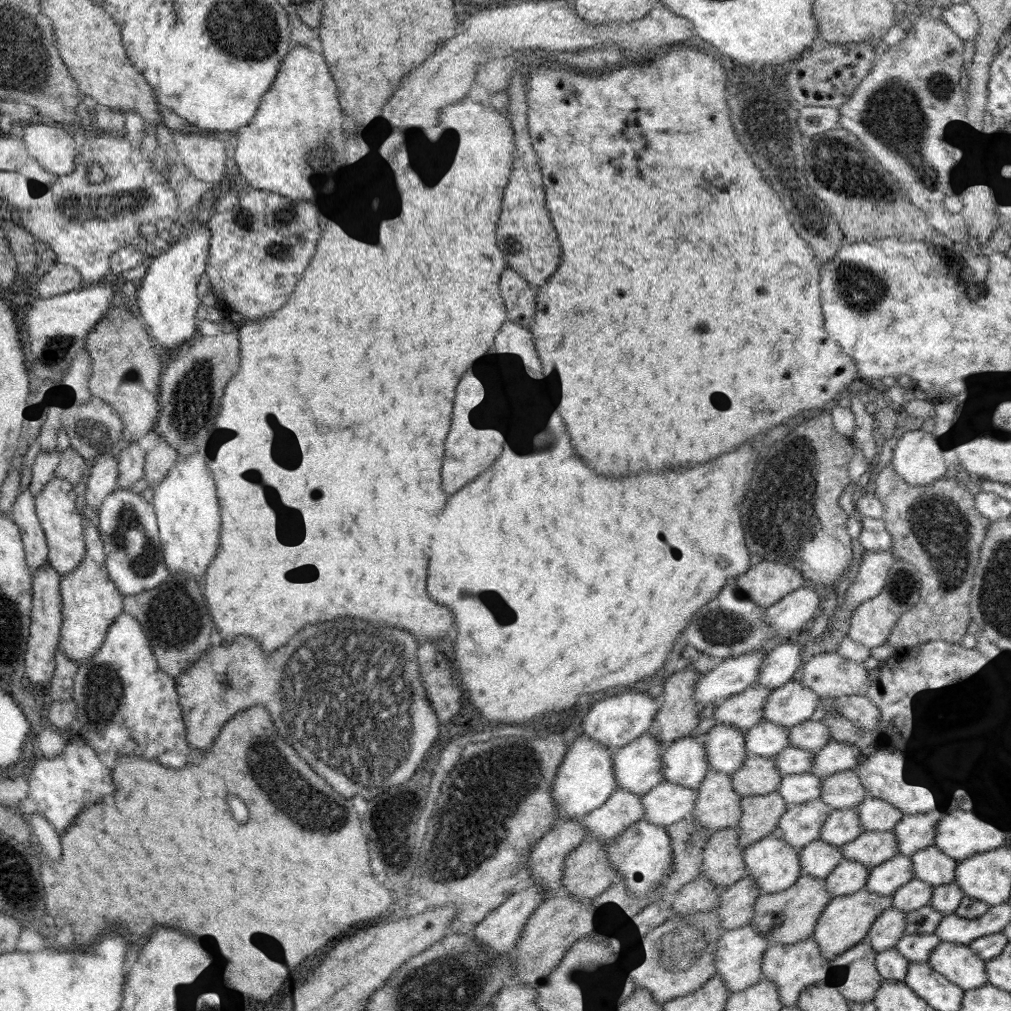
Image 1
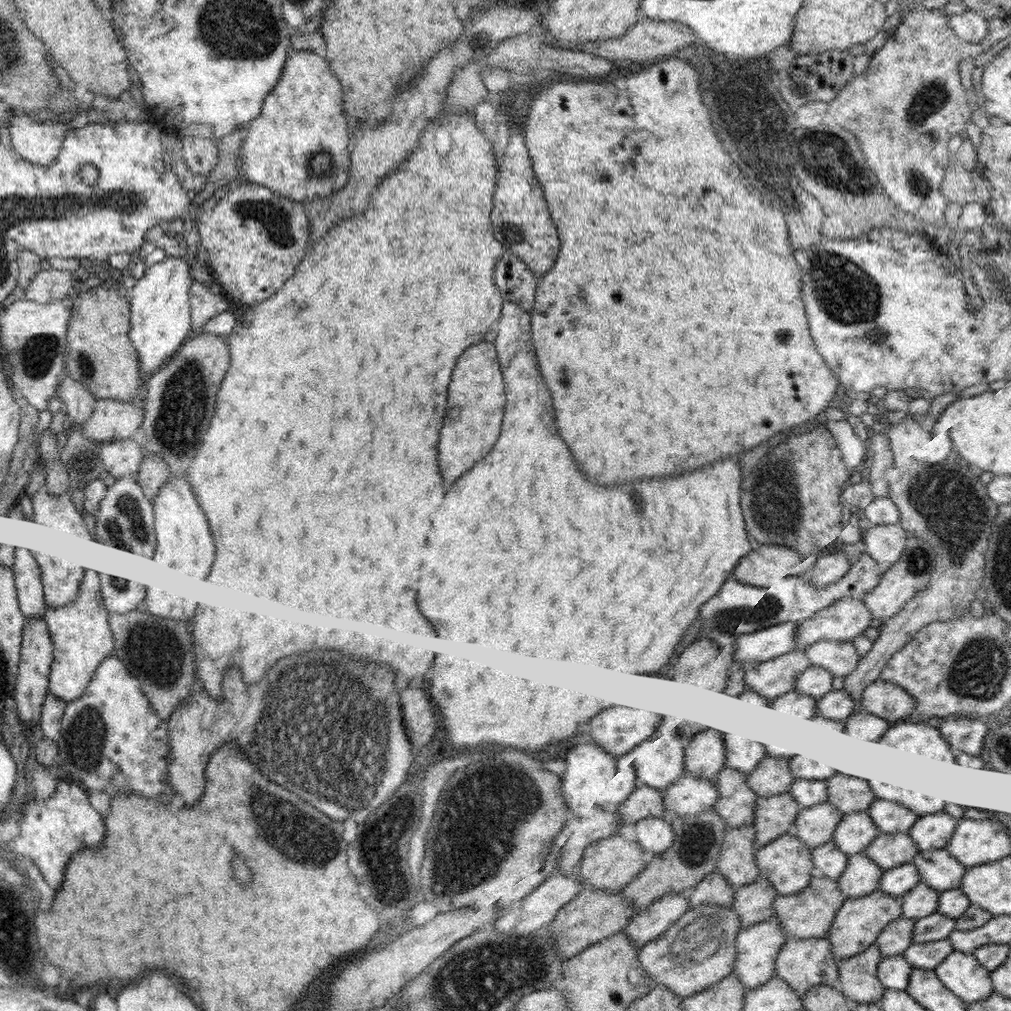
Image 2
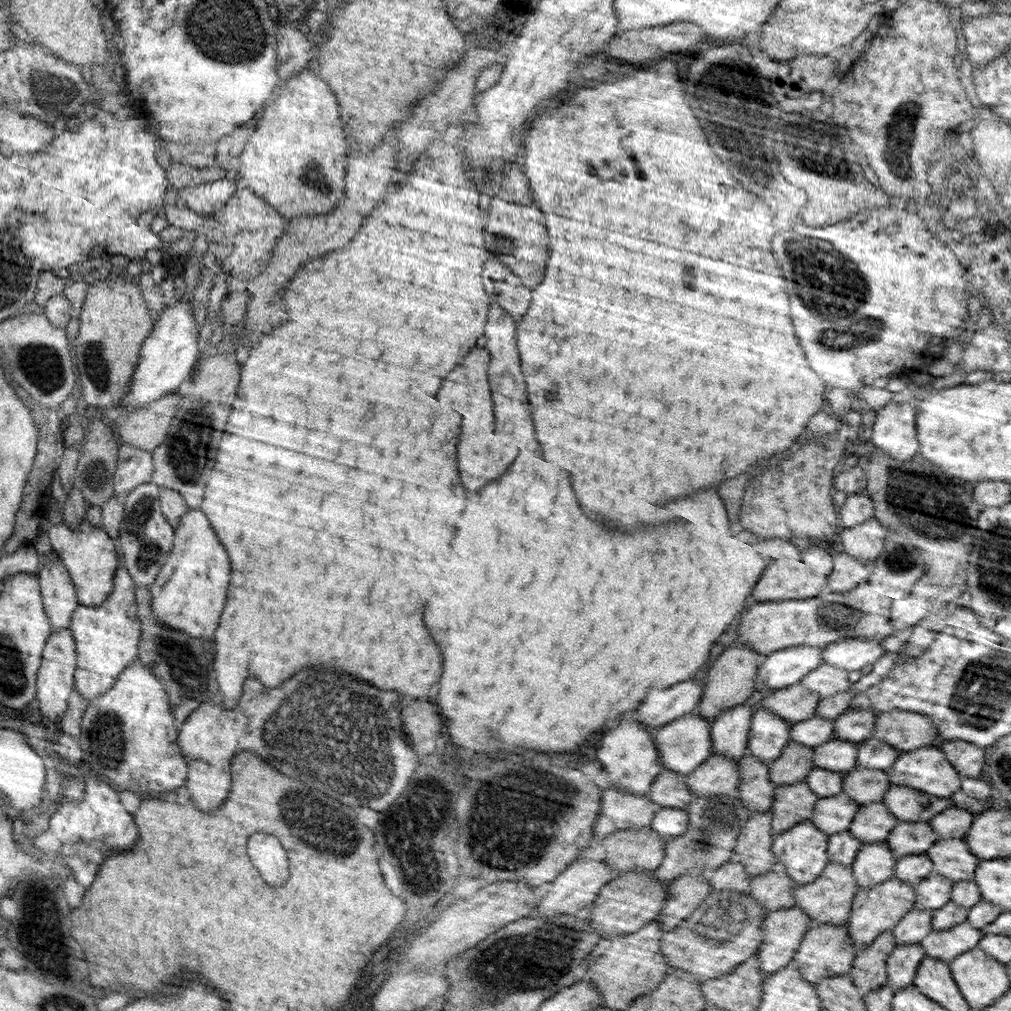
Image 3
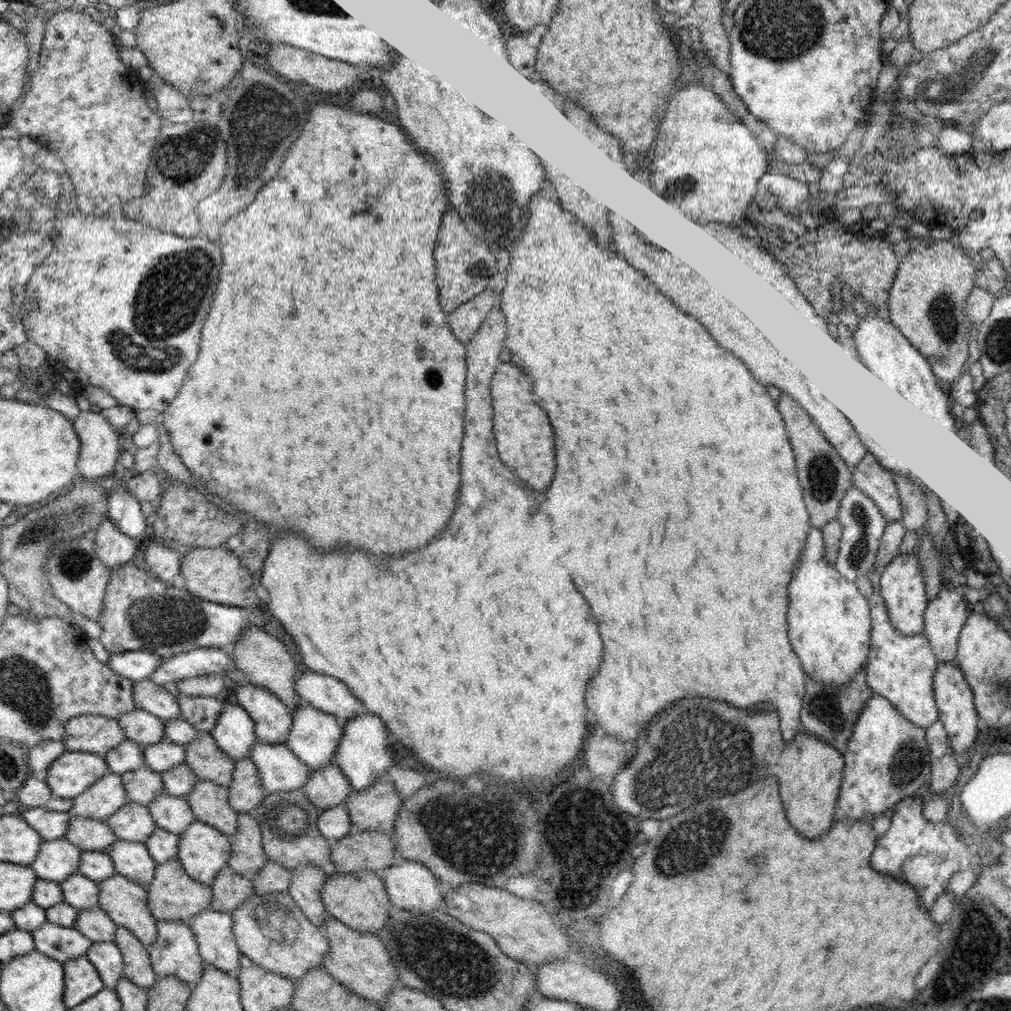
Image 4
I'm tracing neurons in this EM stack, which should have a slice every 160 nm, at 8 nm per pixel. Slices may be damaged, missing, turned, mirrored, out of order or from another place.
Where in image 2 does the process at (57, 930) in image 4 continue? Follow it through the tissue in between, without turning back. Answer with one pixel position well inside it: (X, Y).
(929, 955)

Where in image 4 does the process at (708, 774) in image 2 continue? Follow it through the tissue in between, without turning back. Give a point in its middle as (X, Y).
(273, 722)

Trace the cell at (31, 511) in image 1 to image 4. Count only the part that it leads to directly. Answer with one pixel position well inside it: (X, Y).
(944, 617)

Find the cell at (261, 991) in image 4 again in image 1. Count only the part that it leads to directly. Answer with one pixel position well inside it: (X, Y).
(702, 1007)

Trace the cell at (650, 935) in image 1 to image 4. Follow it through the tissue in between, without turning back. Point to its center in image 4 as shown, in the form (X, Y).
(272, 931)

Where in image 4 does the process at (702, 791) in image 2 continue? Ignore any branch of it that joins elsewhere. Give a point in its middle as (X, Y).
(278, 771)

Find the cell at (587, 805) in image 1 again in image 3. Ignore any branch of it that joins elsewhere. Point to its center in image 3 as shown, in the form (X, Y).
(628, 755)

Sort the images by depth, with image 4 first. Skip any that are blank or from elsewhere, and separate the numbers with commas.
4, 3, 2, 1

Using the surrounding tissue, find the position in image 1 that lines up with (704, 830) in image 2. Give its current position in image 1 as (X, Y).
(700, 822)

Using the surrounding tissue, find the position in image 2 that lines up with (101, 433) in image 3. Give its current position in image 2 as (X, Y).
(83, 424)

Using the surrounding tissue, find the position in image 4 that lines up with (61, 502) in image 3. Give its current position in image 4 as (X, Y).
(944, 517)

